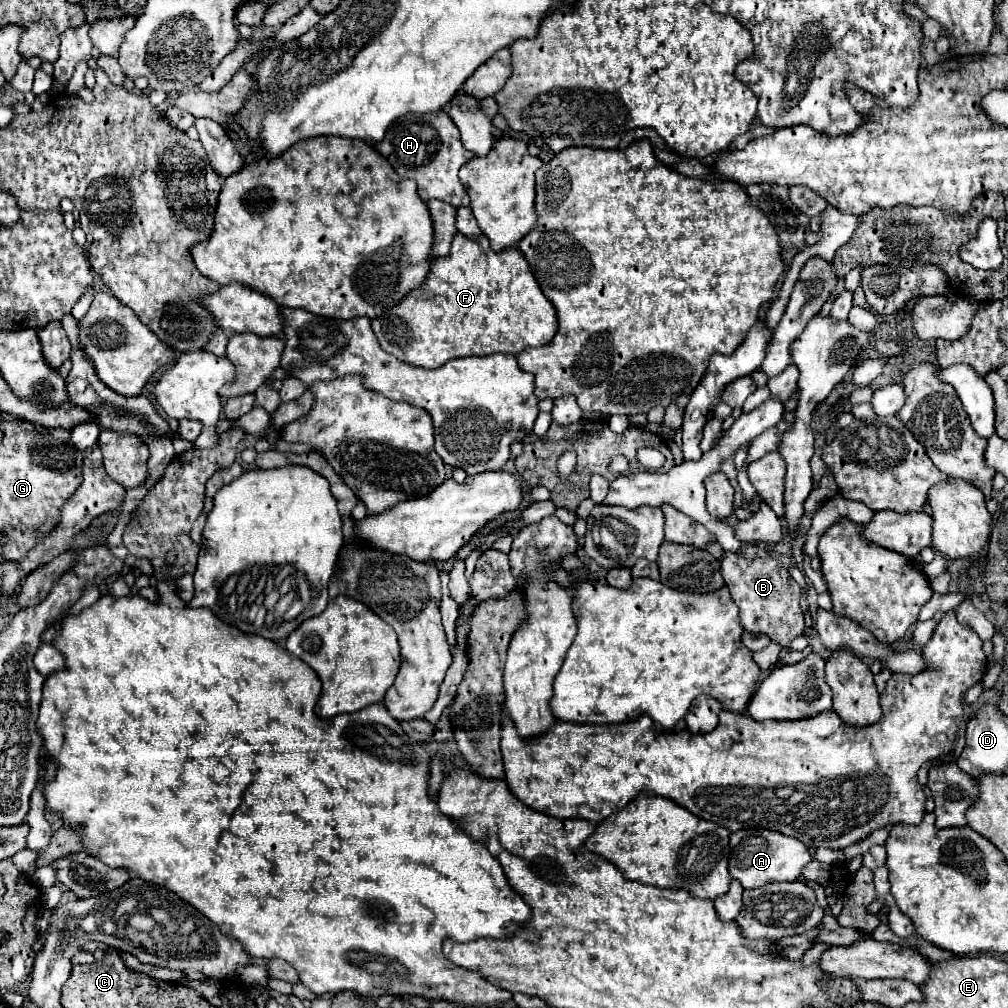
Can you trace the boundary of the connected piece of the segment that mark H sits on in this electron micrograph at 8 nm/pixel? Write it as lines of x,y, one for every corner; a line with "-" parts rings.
446,111
400,117
388,127
384,139
374,143
374,147
390,161
390,165
402,179
414,179
418,183
418,195
422,197
422,201
438,199
454,207
470,203
466,189
458,179
458,169
462,167
462,163
472,159
472,155
462,145
460,131

